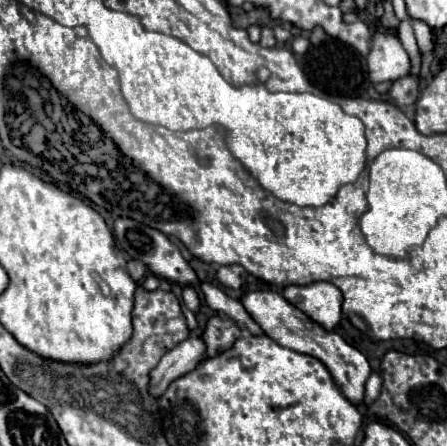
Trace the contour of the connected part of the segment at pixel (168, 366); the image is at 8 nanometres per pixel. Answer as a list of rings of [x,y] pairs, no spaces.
[[[199,337],[185,339],[175,349],[167,351],[161,357],[159,365],[149,373],[149,393],[151,393],[151,397],[155,397],[155,399],[161,397],[161,393],[167,389],[167,385],[171,381],[191,373],[199,365],[203,351],[205,351],[205,343]]]

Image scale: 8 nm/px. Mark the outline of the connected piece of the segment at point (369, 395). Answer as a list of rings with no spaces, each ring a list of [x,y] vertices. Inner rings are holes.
[[[373,373],[365,385],[365,403],[371,403],[379,397],[381,391],[381,377],[377,373]]]

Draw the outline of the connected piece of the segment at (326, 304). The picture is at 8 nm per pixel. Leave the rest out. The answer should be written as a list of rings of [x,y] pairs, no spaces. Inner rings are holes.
[[[317,281],[305,287],[289,285],[283,291],[283,297],[293,303],[297,309],[307,313],[315,323],[319,323],[323,329],[333,331],[343,317],[341,291],[325,281]]]

